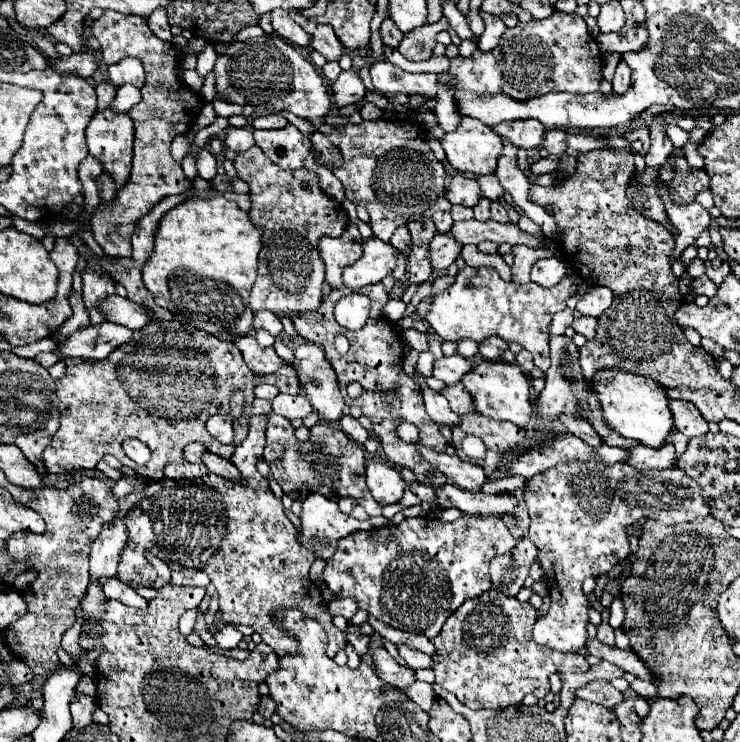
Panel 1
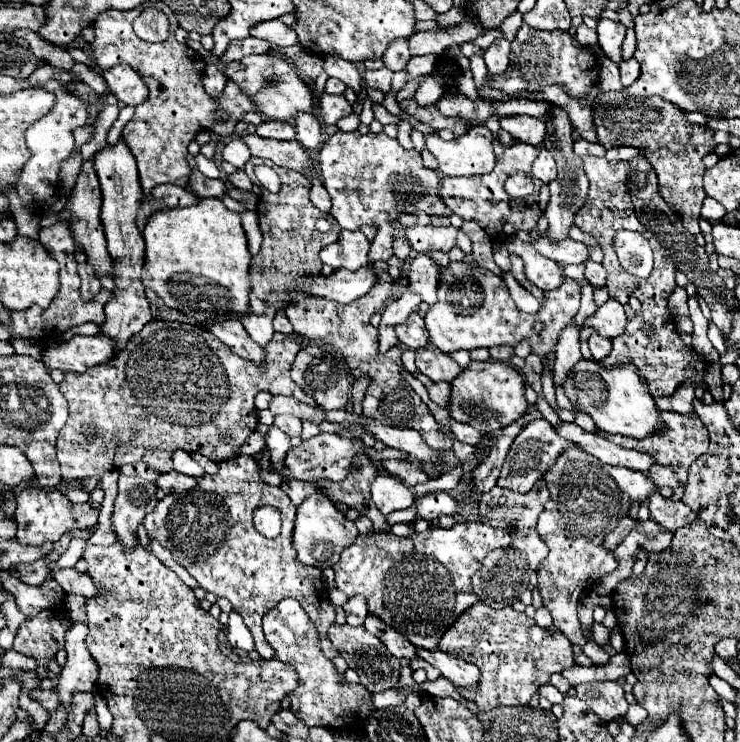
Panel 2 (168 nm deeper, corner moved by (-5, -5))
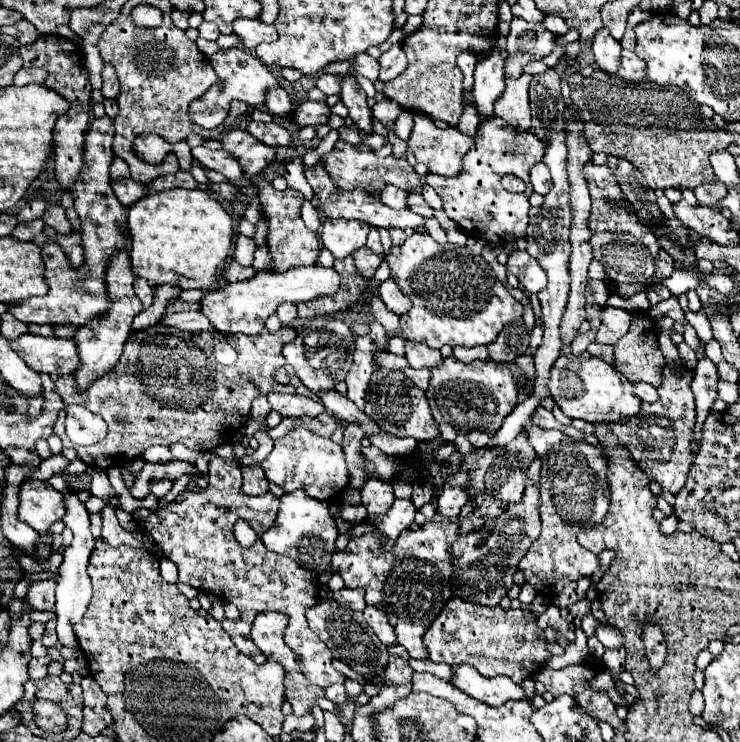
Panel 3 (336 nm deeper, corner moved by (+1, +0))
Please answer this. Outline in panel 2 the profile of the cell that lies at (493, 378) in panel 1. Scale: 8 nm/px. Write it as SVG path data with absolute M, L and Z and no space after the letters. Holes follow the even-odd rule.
M471 361L467 369L461 371L451 383L451 405L449 413L455 421L469 423L481 433L497 433L499 429L511 425L527 413L525 399L525 381L523 375L509 367L507 363L497 361Z

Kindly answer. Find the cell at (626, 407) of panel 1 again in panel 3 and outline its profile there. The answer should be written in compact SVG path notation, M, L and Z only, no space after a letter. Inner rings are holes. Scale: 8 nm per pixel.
M561 354L549 376L547 384L553 400L559 404L565 416L569 418L581 418L585 422L619 422L621 418L631 418L639 412L639 398L633 396L633 384L617 372L607 362L585 354L585 356L573 356L573 354Z

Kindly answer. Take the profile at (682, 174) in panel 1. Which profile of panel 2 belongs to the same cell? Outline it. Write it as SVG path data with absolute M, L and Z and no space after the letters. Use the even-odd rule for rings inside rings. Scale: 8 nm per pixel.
M621 91L599 93L593 101L593 123L597 129L599 143L605 147L615 145L629 145L641 147L645 157L651 161L657 177L659 177L659 191L669 207L681 211L683 227L697 235L699 231L699 213L701 203L707 197L703 189L703 155L715 151L713 131L689 123L681 109L671 105L661 97L629 97Z

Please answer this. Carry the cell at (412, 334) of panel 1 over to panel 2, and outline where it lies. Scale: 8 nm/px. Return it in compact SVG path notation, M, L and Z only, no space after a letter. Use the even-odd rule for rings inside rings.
M411 313L405 323L395 327L395 333L399 337L399 341L407 347L407 349L425 349L429 345L429 335L425 329L425 323L421 319L419 313Z

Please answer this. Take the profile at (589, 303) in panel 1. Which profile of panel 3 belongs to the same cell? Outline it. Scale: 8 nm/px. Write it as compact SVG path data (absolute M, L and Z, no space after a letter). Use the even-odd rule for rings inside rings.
M607 306L601 312L601 328L597 330L597 342L615 346L619 342L619 338L629 332L629 326L631 326L629 312L621 310L621 308Z

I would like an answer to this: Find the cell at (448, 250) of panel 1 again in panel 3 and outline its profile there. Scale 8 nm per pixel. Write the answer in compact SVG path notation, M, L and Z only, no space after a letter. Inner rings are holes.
M391 278L379 286L379 296L385 302L387 310L395 312L397 316L407 314L407 310L411 308L411 300L405 298L405 294L397 288L397 284Z

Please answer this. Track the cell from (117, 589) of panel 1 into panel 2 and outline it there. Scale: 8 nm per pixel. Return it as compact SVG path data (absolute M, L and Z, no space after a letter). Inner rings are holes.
M49 563L49 571L67 593L79 593L85 595L87 599L91 599L93 595L101 595L89 573L79 573L77 569L59 569L57 563Z

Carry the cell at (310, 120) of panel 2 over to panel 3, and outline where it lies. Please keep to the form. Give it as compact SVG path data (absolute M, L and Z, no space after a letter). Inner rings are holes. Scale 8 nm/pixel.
M271 86L271 90L267 90L265 108L267 108L269 112L273 112L275 116L287 116L287 114L293 110L293 104L291 104L289 94L287 94L283 88Z

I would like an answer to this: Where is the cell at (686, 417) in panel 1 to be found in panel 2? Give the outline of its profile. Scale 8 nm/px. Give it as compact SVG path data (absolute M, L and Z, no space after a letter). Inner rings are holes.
M683 383L671 397L655 399L655 405L661 411L693 415L695 413L695 387L693 387L693 383Z

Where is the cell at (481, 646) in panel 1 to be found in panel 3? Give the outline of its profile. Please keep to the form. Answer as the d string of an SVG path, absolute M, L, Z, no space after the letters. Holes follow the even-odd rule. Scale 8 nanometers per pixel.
M451 598L447 602L447 606L443 606L443 608L445 610L439 614L439 618L435 618L435 622L423 634L423 644L425 644L427 652L429 652L429 660L433 660L433 662L469 664L485 678L505 674L505 676L513 678L515 684L521 684L525 678L533 676L541 668L543 660L547 660L551 656L547 652L547 648L545 648L547 642L537 638L537 634L541 634L541 630L535 626L535 618L531 616L529 610L513 610L513 608L503 610L499 606L495 606L495 608L475 606L475 604L465 602L461 598Z

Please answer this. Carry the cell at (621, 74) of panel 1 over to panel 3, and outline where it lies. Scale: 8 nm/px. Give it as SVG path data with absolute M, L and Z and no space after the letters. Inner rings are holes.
M623 50L623 62L617 76L627 82L641 82L645 80L645 72L647 72L645 66L647 64L633 50Z

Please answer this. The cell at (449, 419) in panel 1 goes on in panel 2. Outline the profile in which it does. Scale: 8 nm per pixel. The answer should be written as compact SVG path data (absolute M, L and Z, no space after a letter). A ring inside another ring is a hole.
M449 417L449 427L451 427L451 431L453 431L455 439L457 439L457 441L461 441L461 443L477 445L477 443L479 443L479 439L481 439L481 433L479 433L477 429L473 429L473 427L465 425L465 423L457 423L457 421L453 421L451 417Z

